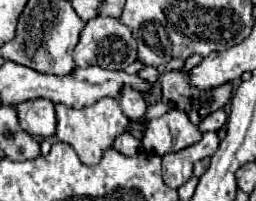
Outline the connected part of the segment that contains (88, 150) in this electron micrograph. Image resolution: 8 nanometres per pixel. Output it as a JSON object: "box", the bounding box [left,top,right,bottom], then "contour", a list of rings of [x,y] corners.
{"box":[56,97,130,165],"contour":[[[108,97],[108,99],[100,99],[96,101],[92,107],[82,107],[80,111],[76,111],[74,107],[60,107],[60,103],[56,105],[56,115],[58,115],[58,131],[56,137],[64,143],[68,143],[78,159],[84,165],[96,165],[104,151],[112,145],[112,141],[116,139],[116,135],[124,133],[130,125],[130,119],[120,111],[120,105],[116,99]]]}

